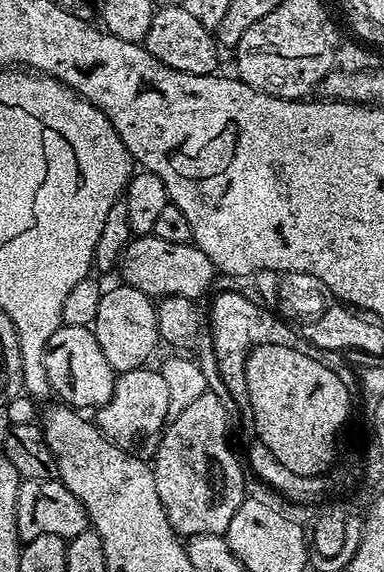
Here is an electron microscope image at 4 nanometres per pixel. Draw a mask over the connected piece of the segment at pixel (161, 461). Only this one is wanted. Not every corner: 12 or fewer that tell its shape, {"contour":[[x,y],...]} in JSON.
{"contour":[[204,392],[151,461],[182,538],[222,535],[247,499],[226,401]]}

